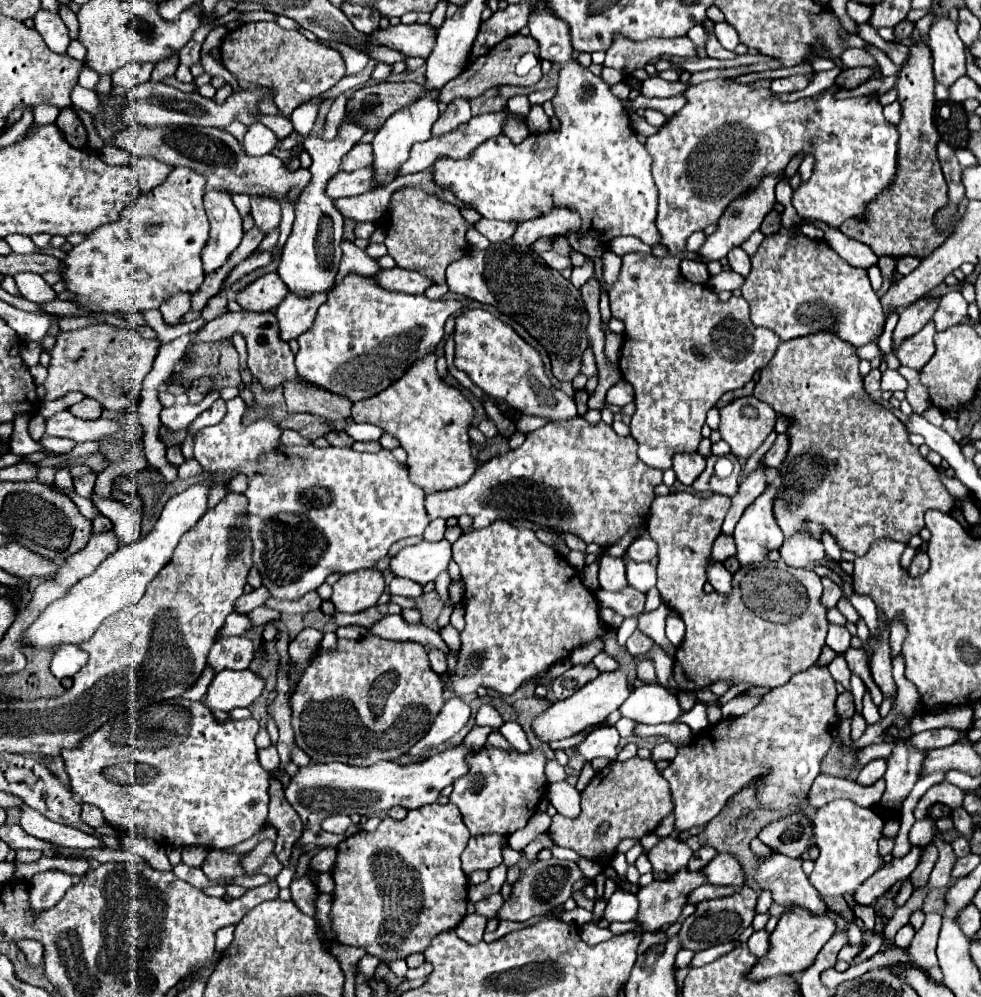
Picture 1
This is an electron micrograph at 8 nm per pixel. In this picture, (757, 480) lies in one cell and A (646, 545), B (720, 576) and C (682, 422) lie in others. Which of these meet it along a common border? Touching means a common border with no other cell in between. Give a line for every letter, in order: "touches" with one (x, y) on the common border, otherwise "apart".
A: apart
B: apart
C: apart

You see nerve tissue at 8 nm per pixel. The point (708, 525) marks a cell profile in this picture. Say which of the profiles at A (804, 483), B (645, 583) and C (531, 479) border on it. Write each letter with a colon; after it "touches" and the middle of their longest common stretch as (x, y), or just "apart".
A: apart
B: touches (656, 577)
C: touches (648, 511)

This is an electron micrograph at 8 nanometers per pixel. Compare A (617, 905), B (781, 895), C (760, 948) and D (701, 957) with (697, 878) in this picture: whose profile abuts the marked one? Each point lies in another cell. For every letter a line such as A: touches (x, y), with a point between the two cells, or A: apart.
A: touches (636, 907)
B: apart
C: apart
D: apart

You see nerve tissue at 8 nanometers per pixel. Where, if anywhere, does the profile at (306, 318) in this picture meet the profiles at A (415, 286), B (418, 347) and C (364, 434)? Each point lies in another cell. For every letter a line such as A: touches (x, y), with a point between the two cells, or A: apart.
A: apart
B: touches (314, 317)
C: apart

